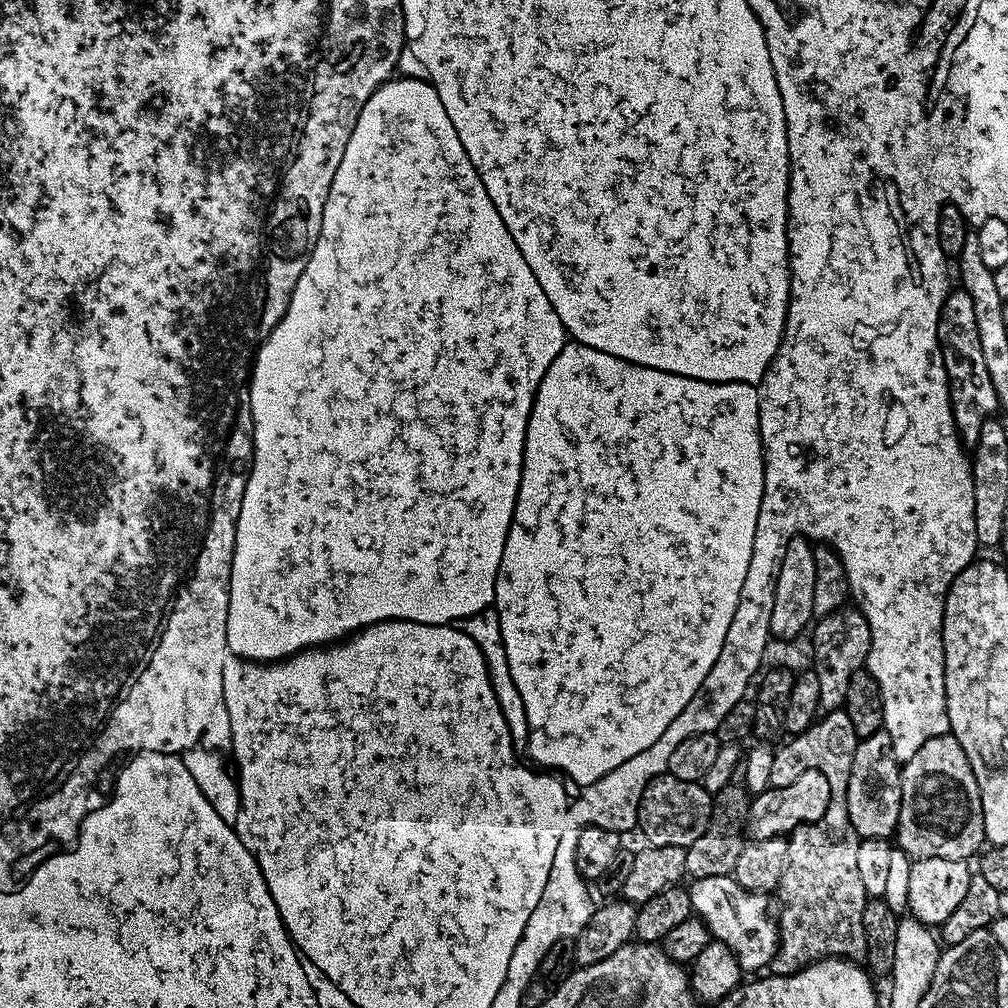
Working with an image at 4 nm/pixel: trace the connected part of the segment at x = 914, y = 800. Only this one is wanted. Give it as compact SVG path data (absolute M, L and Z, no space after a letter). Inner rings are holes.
M951 734L930 738L914 758L903 761L900 777L902 806L894 840L908 858L968 860L981 851L985 839L978 778L974 778L962 746Z

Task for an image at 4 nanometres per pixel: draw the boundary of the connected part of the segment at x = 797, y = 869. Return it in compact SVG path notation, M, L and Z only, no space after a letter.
M842 710L824 712L815 724L811 724L807 730L793 735L791 738L794 739L796 744L808 744L808 748L804 748L804 752L800 752L800 756L804 756L806 770L818 770L822 774L826 774L826 782L830 782L830 806L826 806L826 814L822 814L822 818L818 818L813 824L798 825L787 837L788 853L786 854L786 866L782 870L782 878L774 892L774 900L776 896L777 902L780 903L780 920L778 916L780 943L777 946L777 952L767 967L767 971L774 976L793 976L798 970L802 970L807 964L812 964L816 960L839 958L860 962L864 960L864 955L866 954L866 934L862 926L862 910L866 906L869 896L862 886L862 877L858 875L858 846L862 838L854 830L854 822L850 822L850 810L848 809L848 783L850 782L850 770L854 762L854 750L858 743L858 737L854 734L854 725L850 723L850 718Z

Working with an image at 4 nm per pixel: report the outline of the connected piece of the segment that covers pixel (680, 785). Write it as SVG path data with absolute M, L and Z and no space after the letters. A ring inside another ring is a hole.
M667 774L655 776L642 794L637 818L638 832L645 836L645 841L654 846L688 847L706 830L712 817L713 793L704 789L703 783L695 780L683 780Z

